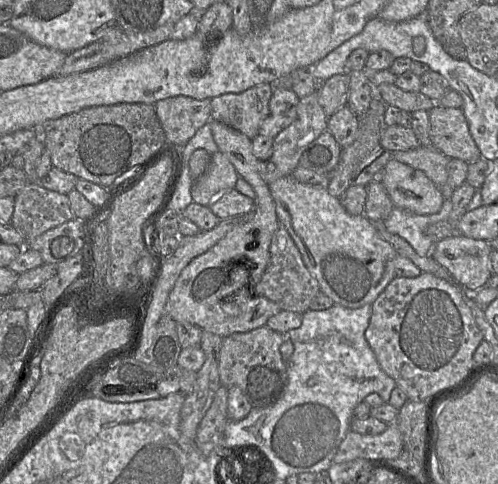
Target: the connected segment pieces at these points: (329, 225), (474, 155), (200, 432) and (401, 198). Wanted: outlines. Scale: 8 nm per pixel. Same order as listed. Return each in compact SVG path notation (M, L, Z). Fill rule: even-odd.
M292 175L281 177L269 184L275 203L278 221L283 225L295 242L303 262L310 274L317 280L322 293L330 297L335 305L359 308L378 298L387 285L396 277L396 250L385 241L375 225L364 214L349 214L340 200L329 194L327 188L303 184Z
M435 105L429 111L430 138L435 149L450 159L475 162L482 156L461 108Z
M221 385L216 391L209 409L198 426L196 444L203 454L210 454L212 451L216 451L221 458L228 459L224 461L224 464L229 466L229 461L237 459L239 454L244 455L244 449L258 448L254 445L224 448L226 447L224 430L228 422L227 393L228 388L224 385Z
M391 158L382 181L393 204L420 215L436 214L444 197L434 182L421 170Z

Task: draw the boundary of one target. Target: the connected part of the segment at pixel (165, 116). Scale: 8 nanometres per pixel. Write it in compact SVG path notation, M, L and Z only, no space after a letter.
M175 96L157 101L155 111L169 147L182 149L211 120L211 99Z

